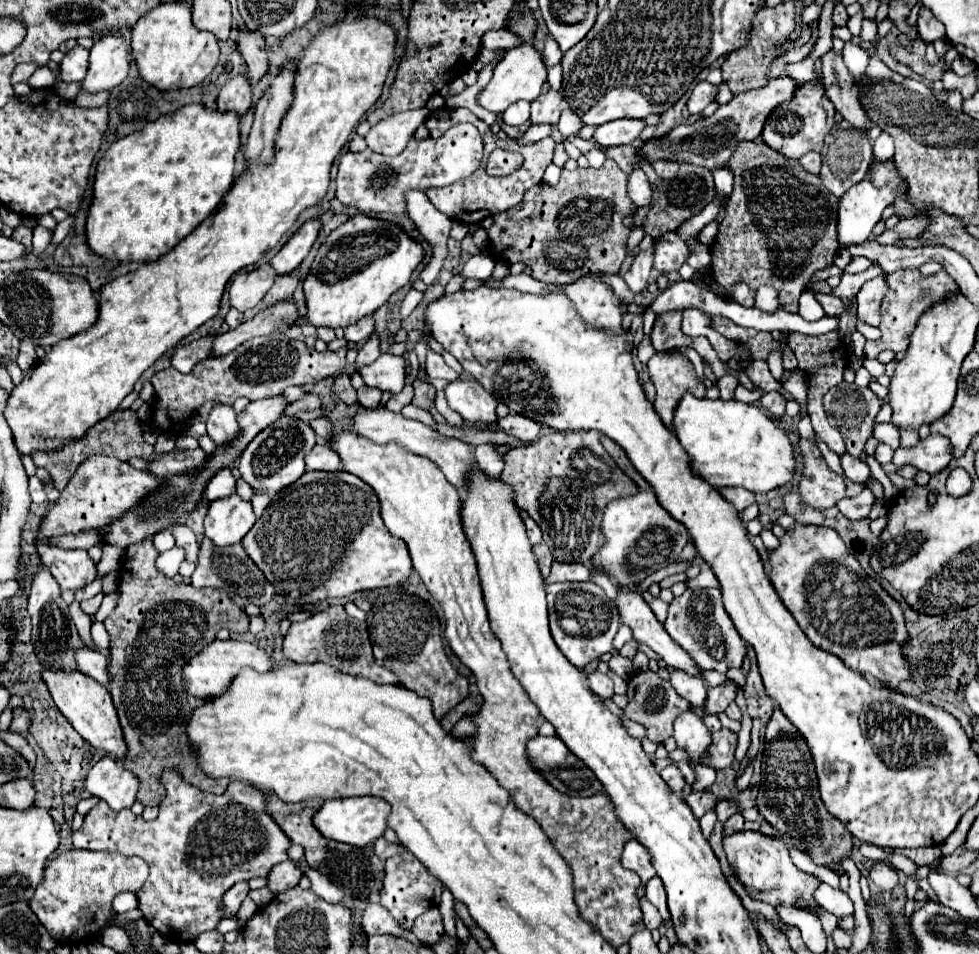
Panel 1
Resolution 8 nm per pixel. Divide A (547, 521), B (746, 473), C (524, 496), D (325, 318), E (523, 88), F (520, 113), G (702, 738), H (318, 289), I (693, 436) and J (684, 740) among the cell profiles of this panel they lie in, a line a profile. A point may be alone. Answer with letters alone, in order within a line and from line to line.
A C
B I
D H
E
F
G J

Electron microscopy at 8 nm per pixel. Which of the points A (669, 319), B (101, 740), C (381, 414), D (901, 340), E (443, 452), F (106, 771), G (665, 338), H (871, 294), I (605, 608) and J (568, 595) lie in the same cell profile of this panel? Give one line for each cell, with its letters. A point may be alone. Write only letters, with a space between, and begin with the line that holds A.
A G
B
C E
D
F
H
I J

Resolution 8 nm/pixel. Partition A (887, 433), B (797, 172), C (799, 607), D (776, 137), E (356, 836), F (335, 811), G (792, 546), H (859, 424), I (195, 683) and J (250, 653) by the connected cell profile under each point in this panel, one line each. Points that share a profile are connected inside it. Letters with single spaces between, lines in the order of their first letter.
A
B
C G
D
E F
H
I J

